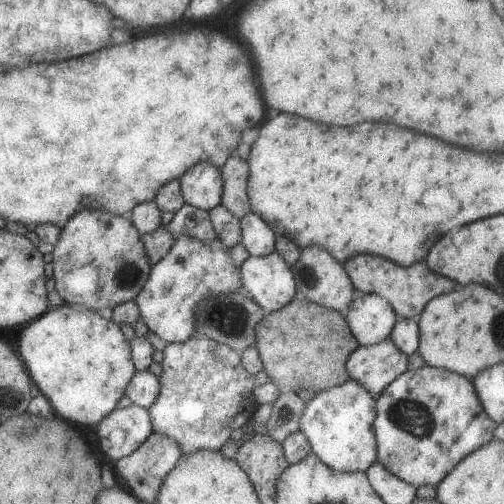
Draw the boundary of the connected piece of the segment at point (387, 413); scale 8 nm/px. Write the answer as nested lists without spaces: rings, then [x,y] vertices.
[[[426,364],[419,369],[409,368],[376,396],[375,407],[377,415],[373,425],[378,462],[416,488],[428,484],[436,487],[463,458],[495,438],[497,424],[484,410],[472,380],[446,369]]]

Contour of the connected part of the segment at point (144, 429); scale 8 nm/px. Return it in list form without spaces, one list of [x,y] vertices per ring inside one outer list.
[[[134,404],[114,409],[96,427],[100,448],[110,460],[132,454],[153,432],[149,410]]]

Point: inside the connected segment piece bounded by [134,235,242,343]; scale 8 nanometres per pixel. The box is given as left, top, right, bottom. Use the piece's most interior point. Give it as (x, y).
(192, 270)

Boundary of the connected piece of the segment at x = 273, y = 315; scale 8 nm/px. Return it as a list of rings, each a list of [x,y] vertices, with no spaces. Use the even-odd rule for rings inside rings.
[[[292,299],[280,310],[266,313],[255,328],[257,349],[270,380],[283,391],[323,391],[350,379],[346,361],[359,342],[344,314],[310,302]]]

